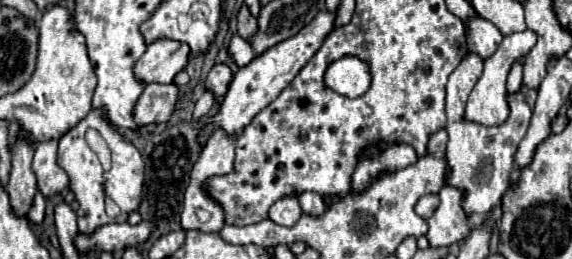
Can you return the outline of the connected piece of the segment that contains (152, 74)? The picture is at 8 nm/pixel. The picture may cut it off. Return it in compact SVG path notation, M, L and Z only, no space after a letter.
M161 39L147 47L143 57L135 63L135 77L149 83L171 83L173 77L189 63L189 47L179 41Z

